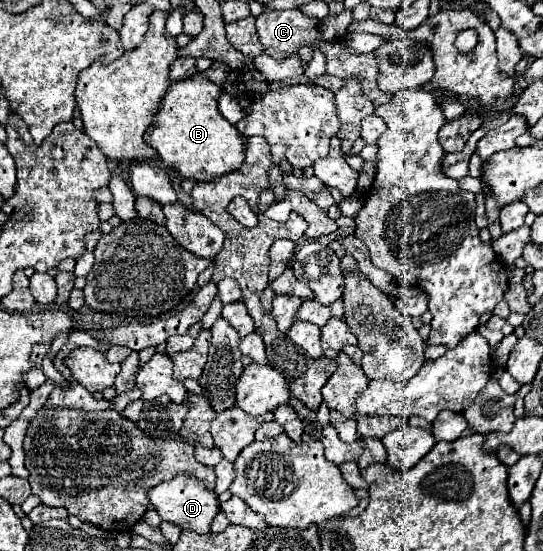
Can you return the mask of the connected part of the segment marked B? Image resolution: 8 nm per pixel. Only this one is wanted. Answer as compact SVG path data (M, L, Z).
M195 75L187 81L169 85L163 97L161 109L153 119L153 127L147 135L149 145L157 151L167 173L195 183L215 181L231 171L237 171L245 159L247 137L241 135L217 109L217 97L221 89L207 77Z

